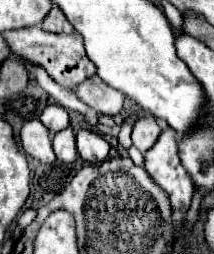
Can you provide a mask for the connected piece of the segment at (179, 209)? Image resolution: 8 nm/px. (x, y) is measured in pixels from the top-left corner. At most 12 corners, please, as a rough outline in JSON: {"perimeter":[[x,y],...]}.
{"perimeter":[[173,128],[145,152],[145,170],[165,190],[181,224],[195,186],[181,166]]}

